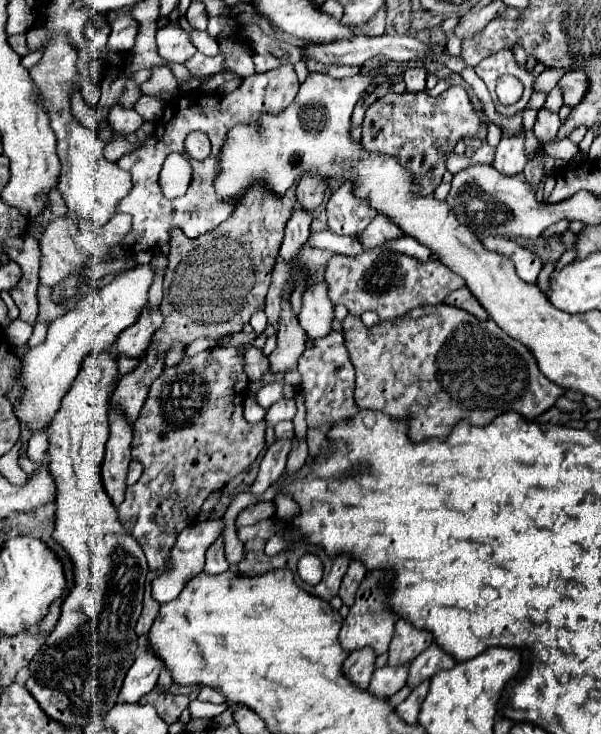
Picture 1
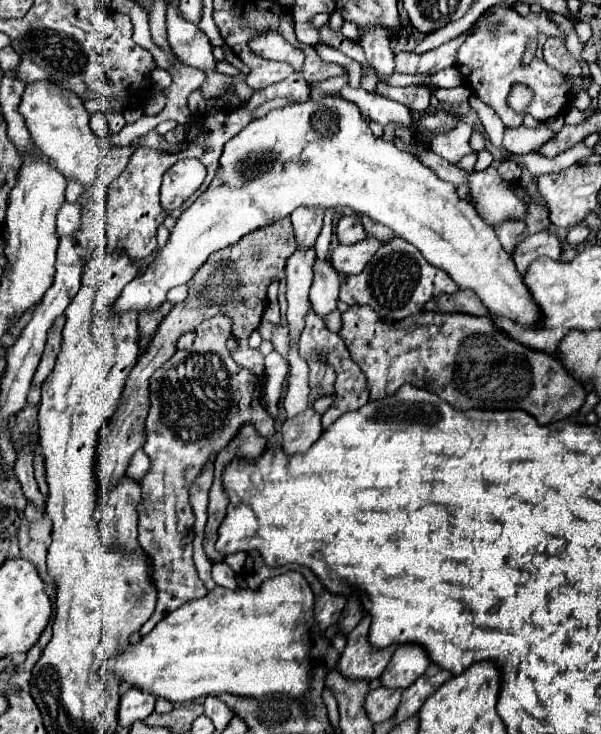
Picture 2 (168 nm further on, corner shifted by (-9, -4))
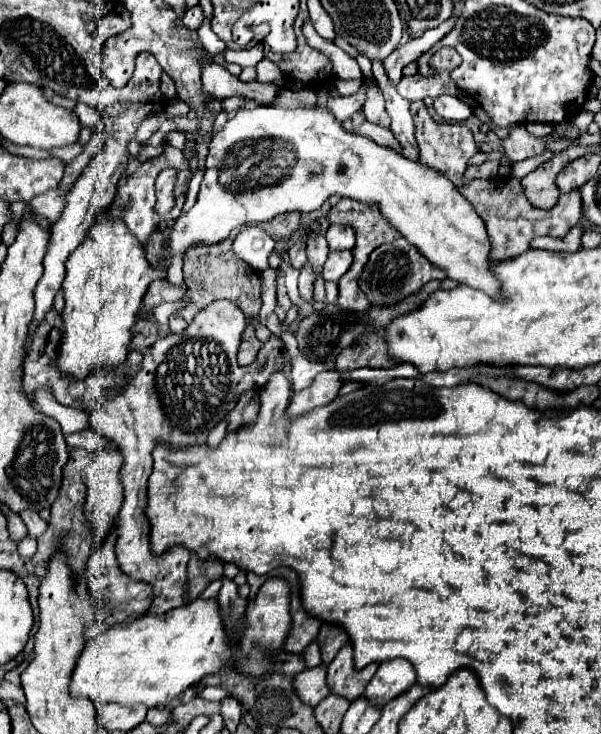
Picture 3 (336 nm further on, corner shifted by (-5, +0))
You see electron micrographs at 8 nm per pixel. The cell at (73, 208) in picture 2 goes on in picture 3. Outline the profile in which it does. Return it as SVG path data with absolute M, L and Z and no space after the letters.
M51 189L47 193L41 193L41 195L35 195L31 201L29 201L29 209L35 213L35 215L41 215L41 217L47 217L49 221L57 221L61 211L65 207L65 195L61 195L59 189Z

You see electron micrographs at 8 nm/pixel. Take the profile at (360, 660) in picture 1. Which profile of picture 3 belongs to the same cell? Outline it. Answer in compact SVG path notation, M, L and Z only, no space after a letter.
M319 665L313 669L305 669L295 677L293 689L305 705L315 707L321 699L325 699L329 695L329 687L325 683L325 673L327 673L327 667Z

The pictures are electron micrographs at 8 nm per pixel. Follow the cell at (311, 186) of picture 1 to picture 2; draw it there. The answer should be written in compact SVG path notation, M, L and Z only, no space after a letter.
M299 207L297 211L293 211L291 221L295 227L299 247L313 247L323 227L323 215L325 207Z

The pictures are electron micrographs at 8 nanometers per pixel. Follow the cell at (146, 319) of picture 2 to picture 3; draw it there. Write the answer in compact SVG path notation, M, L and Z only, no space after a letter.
M153 281L143 297L143 307L145 311L151 311L159 303L165 301L175 301L185 295L185 285L173 285L169 281Z

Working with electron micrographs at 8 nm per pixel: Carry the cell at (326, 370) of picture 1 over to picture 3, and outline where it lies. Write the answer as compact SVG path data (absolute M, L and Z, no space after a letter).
M305 263L305 267L301 269L301 275L299 275L299 293L305 301L313 301L313 283L315 283L315 271L309 263Z

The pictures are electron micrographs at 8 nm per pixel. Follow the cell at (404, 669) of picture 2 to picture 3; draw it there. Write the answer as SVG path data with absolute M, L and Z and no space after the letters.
M393 659L389 663L381 663L375 677L365 689L365 699L375 707L383 707L397 695L405 693L415 683L415 671L405 663L405 659Z

